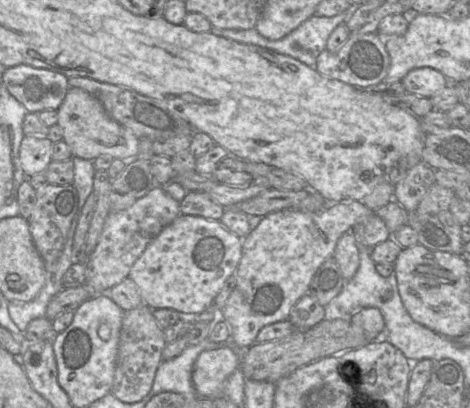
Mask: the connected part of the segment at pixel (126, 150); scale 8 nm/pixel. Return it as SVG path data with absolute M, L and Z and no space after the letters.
M70 87L57 111L57 124L63 130L63 140L70 147L73 157L94 160L103 154L119 159L138 156L140 138L111 118L100 100L84 89Z

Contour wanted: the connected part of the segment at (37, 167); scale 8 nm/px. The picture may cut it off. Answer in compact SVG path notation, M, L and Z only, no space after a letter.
M24 136L19 158L26 176L43 172L52 162L53 142L44 136Z

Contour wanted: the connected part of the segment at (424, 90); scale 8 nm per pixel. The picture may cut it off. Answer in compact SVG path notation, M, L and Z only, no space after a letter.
M431 67L410 70L400 82L403 83L407 93L427 98L435 95L448 84L453 84L441 72Z

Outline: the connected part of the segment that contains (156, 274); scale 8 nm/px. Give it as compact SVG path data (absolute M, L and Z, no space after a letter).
M179 215L150 242L129 272L138 286L144 305L151 309L169 308L182 314L200 314L214 299L228 277L235 274L242 256L242 239L218 220L200 216Z

